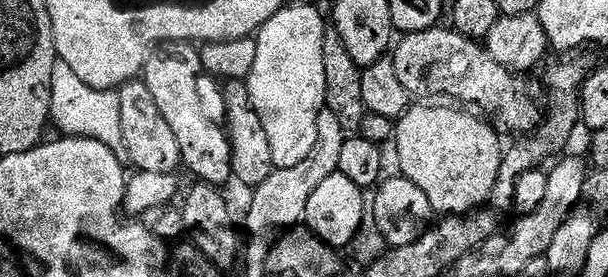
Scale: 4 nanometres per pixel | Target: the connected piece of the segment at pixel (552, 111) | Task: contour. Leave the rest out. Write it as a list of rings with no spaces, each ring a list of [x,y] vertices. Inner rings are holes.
[[[564,66],[561,70],[552,70],[548,74],[548,110],[546,106],[546,117],[541,121],[538,129],[524,137],[519,139],[520,142],[517,146],[508,146],[505,156],[504,163],[502,168],[498,172],[498,180],[494,184],[494,192],[492,193],[490,199],[490,206],[493,206],[496,210],[506,210],[506,212],[512,210],[512,201],[514,200],[514,188],[518,184],[518,180],[522,177],[523,174],[535,170],[537,168],[543,167],[545,164],[544,161],[547,158],[555,159],[557,156],[563,155],[564,150],[568,146],[568,141],[572,138],[572,133],[575,132],[576,126],[578,130],[578,123],[581,121],[580,117],[580,95],[577,93],[580,87],[584,85],[585,75],[575,74],[570,67]]]

